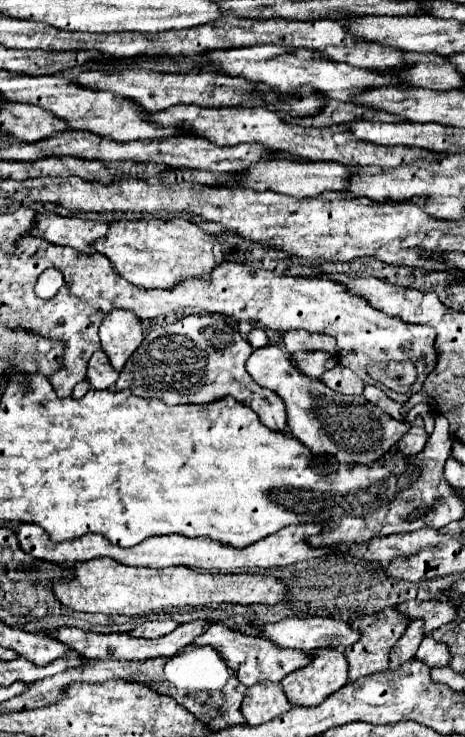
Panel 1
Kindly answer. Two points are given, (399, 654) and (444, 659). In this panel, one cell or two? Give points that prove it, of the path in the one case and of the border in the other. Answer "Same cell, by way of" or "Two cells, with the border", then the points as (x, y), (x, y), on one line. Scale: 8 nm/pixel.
Two cells, with the border (415, 658), (418, 647), (420, 647), (420, 643), (424, 640), (424, 637), (427, 634)

